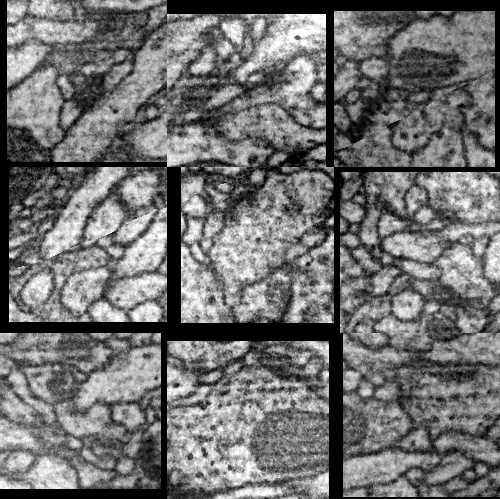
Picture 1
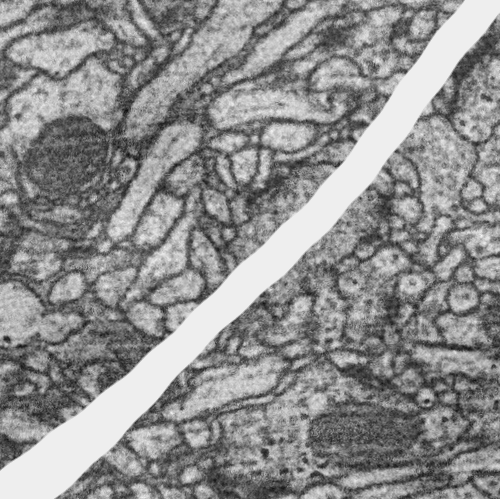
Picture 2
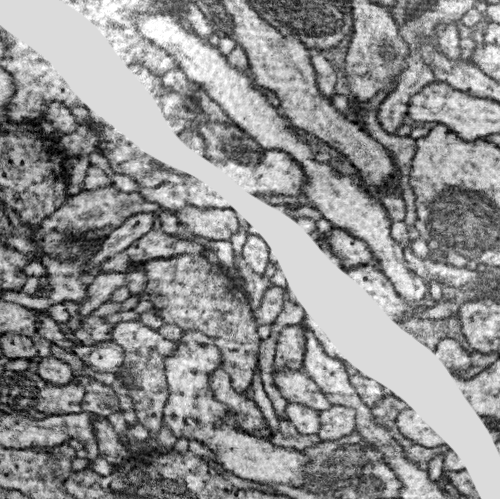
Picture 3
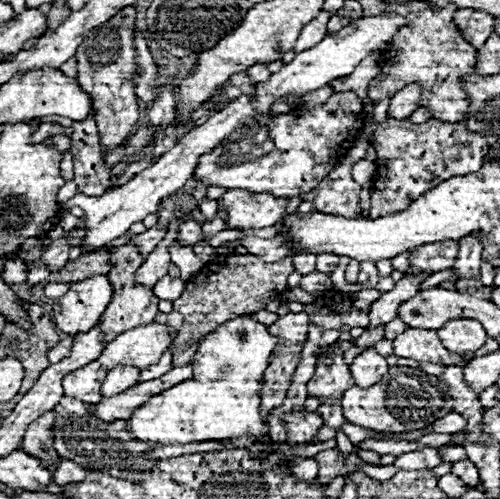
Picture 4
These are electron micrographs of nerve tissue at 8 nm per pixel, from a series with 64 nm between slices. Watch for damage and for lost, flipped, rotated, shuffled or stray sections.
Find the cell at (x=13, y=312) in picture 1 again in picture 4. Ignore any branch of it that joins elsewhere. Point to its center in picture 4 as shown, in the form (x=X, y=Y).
(x=3, y=381)

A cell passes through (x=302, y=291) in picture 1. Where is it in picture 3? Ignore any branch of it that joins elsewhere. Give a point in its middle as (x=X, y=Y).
(x=142, y=371)

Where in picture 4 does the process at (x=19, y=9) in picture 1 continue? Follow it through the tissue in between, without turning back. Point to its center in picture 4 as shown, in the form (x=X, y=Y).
(x=61, y=10)

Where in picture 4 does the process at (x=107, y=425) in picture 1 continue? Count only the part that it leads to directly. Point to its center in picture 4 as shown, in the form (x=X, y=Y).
(x=19, y=470)

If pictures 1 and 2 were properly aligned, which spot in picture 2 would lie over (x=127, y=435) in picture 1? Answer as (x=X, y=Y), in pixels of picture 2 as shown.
(x=201, y=453)

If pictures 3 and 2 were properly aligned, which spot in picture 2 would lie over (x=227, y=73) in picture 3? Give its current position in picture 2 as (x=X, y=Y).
(x=305, y=10)

